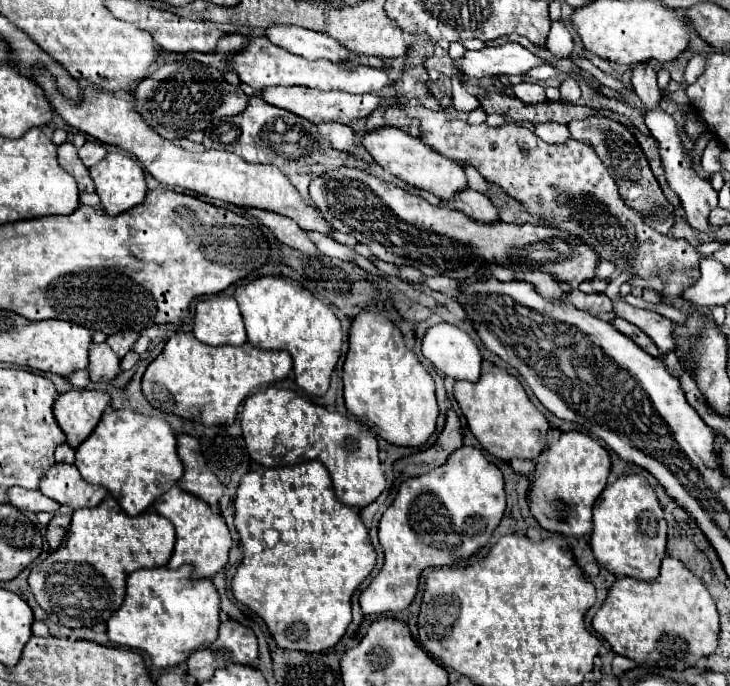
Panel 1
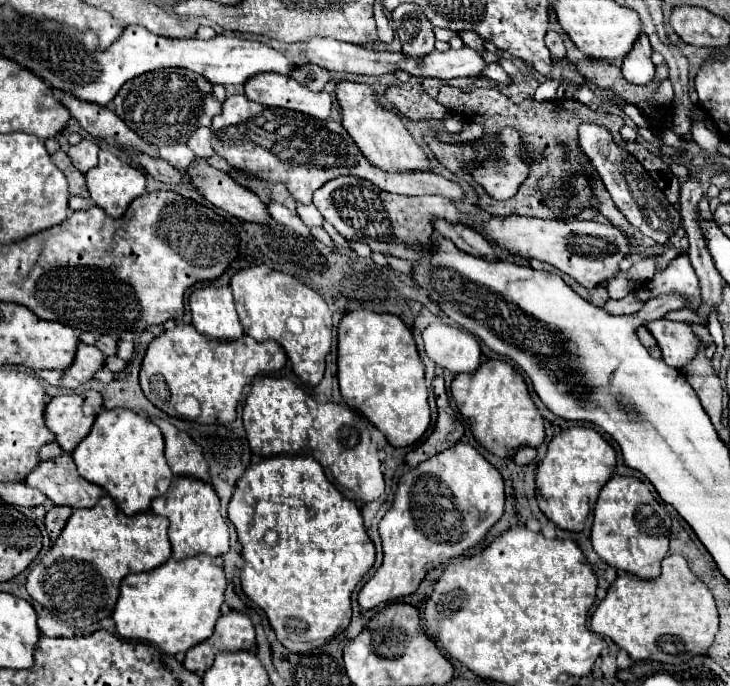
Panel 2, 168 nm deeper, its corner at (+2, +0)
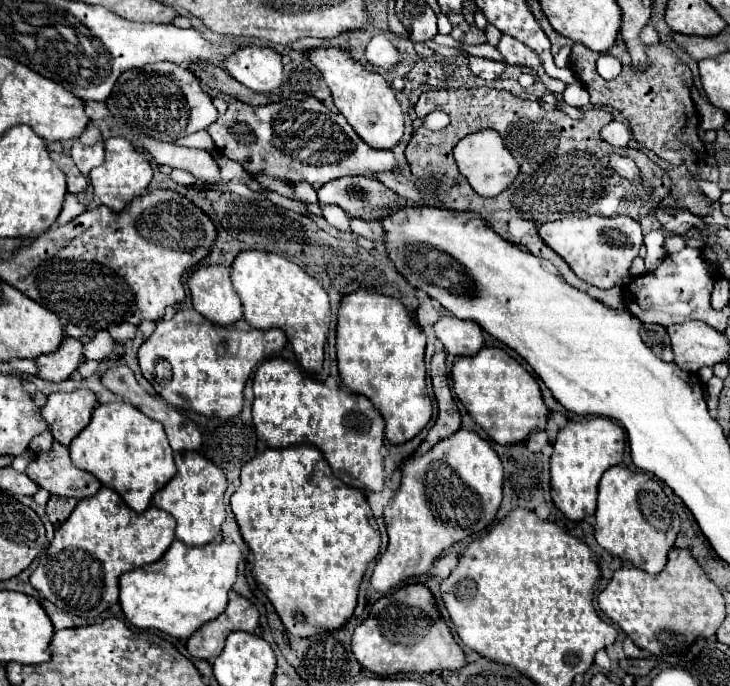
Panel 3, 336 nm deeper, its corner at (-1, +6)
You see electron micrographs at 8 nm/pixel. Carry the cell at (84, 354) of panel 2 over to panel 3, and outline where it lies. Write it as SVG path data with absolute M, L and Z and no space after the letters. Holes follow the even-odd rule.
M66 337L56 351L36 357L38 377L46 381L54 381L54 383L66 381L72 375L72 371L76 371L78 365L84 361L82 347L84 345L78 339Z

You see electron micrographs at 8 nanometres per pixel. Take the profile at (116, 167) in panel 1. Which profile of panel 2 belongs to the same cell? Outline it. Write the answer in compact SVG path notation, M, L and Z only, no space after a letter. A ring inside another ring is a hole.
M107 149L99 151L99 165L89 169L85 177L95 205L115 219L125 213L133 199L145 193L145 175Z

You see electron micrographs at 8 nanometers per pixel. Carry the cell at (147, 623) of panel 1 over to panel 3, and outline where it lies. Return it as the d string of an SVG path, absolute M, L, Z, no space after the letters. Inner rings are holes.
M176 539L160 561L156 561L152 565L144 565L134 571L128 571L120 577L122 611L124 611L126 619L138 629L158 629L172 637L188 639L200 625L216 619L226 609L228 591L232 589L232 585L236 581L240 557L242 557L242 551L234 541L222 539L222 541L210 543L210 545L188 547Z

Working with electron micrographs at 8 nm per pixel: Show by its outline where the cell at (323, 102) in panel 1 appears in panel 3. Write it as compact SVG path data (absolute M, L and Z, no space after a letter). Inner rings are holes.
M240 47L226 57L224 65L234 79L254 91L270 93L282 85L280 53L270 47Z

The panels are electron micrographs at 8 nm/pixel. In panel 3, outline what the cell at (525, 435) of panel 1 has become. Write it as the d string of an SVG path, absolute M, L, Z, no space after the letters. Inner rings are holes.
M482 347L474 357L458 357L452 367L452 387L470 417L500 445L514 445L520 441L526 441L528 435L536 431L544 431L548 407L542 401L540 387L536 379L516 361L512 359L504 349L498 347Z

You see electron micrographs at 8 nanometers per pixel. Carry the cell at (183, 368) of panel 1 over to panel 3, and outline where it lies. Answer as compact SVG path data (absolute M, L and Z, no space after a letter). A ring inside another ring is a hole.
M190 309L178 311L172 319L160 319L152 337L138 349L138 361L146 381L170 405L226 419L242 411L242 393L252 369L276 355L284 345L286 335L282 329L260 331L244 319L232 325L212 325L212 321Z

